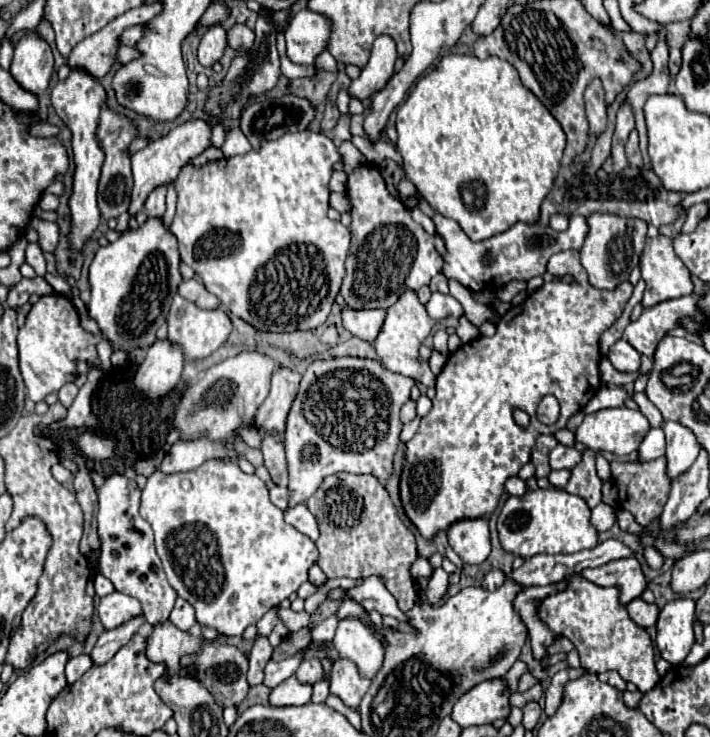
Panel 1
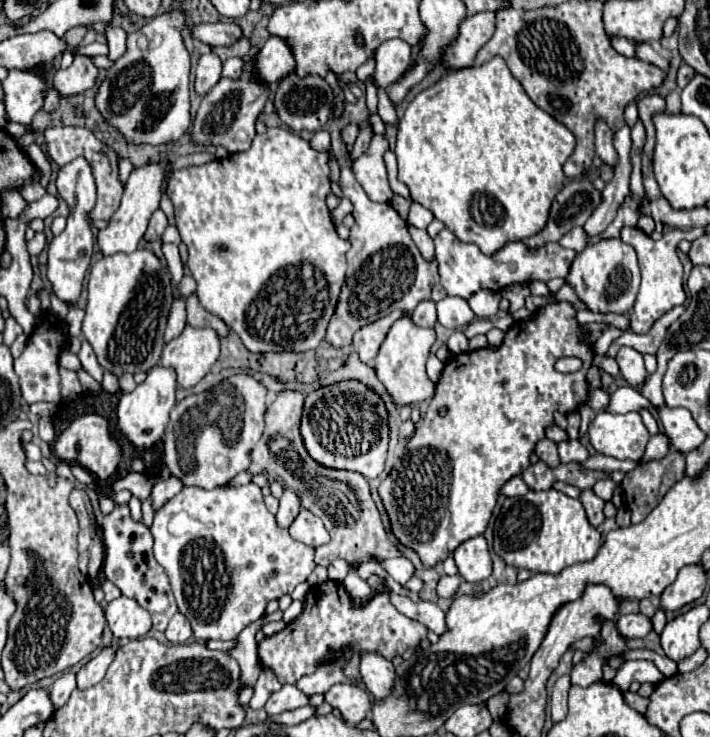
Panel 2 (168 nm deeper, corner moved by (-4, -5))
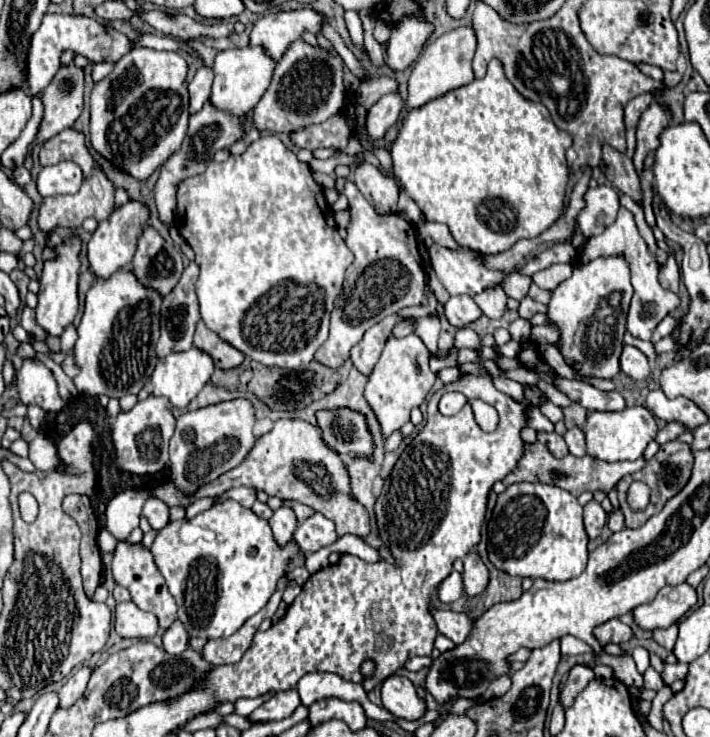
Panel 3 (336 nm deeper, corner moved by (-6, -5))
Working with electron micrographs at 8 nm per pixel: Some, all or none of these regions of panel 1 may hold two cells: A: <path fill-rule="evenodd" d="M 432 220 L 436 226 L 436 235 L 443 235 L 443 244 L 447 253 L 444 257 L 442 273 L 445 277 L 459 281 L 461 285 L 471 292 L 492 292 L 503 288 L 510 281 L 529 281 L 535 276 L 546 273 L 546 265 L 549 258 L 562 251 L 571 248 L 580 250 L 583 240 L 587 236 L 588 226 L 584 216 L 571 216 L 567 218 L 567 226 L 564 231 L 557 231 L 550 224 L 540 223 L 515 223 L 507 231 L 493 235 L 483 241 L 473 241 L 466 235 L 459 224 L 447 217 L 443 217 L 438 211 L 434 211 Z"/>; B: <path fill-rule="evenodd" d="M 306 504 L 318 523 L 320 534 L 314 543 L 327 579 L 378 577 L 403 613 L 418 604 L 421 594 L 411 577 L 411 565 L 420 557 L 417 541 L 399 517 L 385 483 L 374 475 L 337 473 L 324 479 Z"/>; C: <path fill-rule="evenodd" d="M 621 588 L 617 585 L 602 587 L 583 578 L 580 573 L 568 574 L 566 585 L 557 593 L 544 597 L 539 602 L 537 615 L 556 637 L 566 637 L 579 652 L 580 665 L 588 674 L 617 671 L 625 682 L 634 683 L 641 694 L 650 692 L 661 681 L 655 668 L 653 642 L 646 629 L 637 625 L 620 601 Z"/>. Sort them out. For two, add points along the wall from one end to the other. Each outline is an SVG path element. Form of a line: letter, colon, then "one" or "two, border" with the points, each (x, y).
A: one
B: one
C: one

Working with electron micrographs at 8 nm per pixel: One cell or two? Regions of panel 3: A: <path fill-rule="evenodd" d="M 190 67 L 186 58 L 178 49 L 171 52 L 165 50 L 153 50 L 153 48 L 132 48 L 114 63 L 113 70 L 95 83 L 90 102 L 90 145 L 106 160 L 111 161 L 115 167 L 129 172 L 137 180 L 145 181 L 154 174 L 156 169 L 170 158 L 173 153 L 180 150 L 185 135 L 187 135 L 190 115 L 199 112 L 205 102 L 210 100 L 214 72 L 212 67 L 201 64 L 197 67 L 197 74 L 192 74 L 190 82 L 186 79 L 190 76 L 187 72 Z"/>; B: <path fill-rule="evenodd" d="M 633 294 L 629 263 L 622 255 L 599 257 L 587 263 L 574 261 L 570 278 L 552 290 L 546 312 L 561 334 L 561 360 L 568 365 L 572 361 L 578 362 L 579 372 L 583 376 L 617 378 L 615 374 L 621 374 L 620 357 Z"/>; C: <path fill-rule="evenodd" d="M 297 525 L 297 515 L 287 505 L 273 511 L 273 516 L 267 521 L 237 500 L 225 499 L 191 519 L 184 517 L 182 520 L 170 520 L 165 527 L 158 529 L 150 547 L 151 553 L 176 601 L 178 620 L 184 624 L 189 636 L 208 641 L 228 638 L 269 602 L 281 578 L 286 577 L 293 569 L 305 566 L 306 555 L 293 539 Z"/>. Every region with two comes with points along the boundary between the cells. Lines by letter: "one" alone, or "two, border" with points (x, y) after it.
A: two, border (188, 83), (188, 111), (190, 114)
B: one
C: two, border (268, 520), (272, 536), (280, 545), (292, 539)

